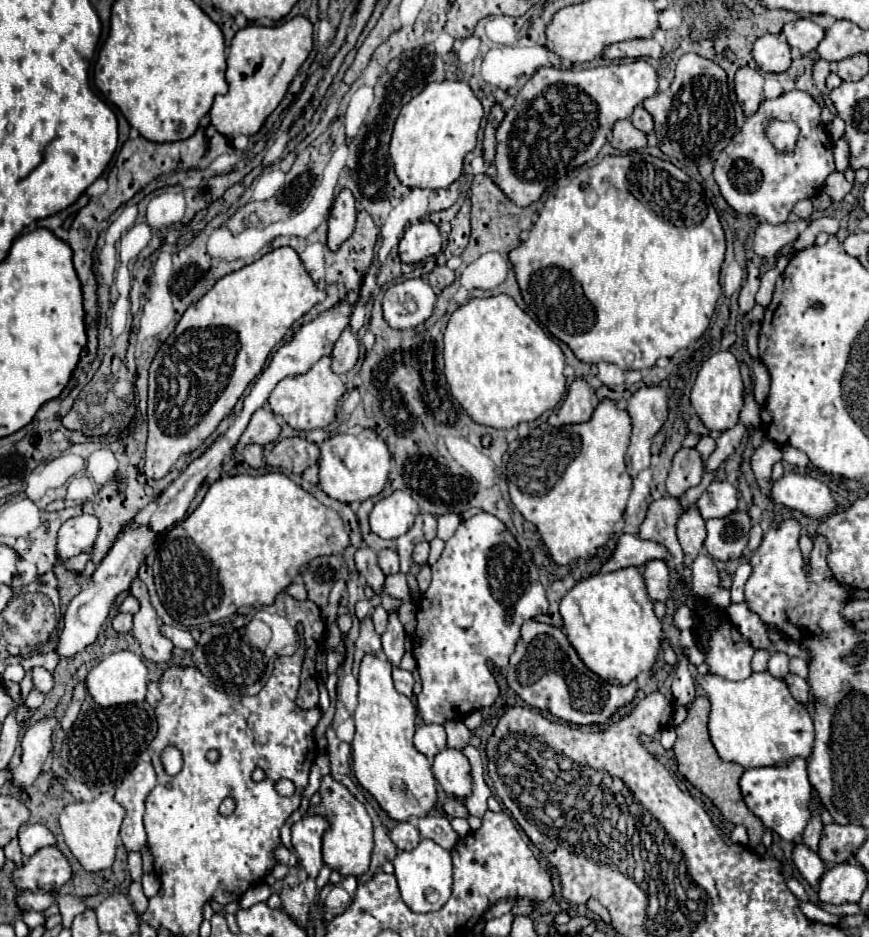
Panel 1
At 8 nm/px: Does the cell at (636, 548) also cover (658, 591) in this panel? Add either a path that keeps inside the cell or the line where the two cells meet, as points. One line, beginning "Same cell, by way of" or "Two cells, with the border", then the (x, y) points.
Two cells, with the border (641, 569), (645, 565), (647, 565), (647, 563), (650, 563), (654, 560), (661, 560), (670, 563)

